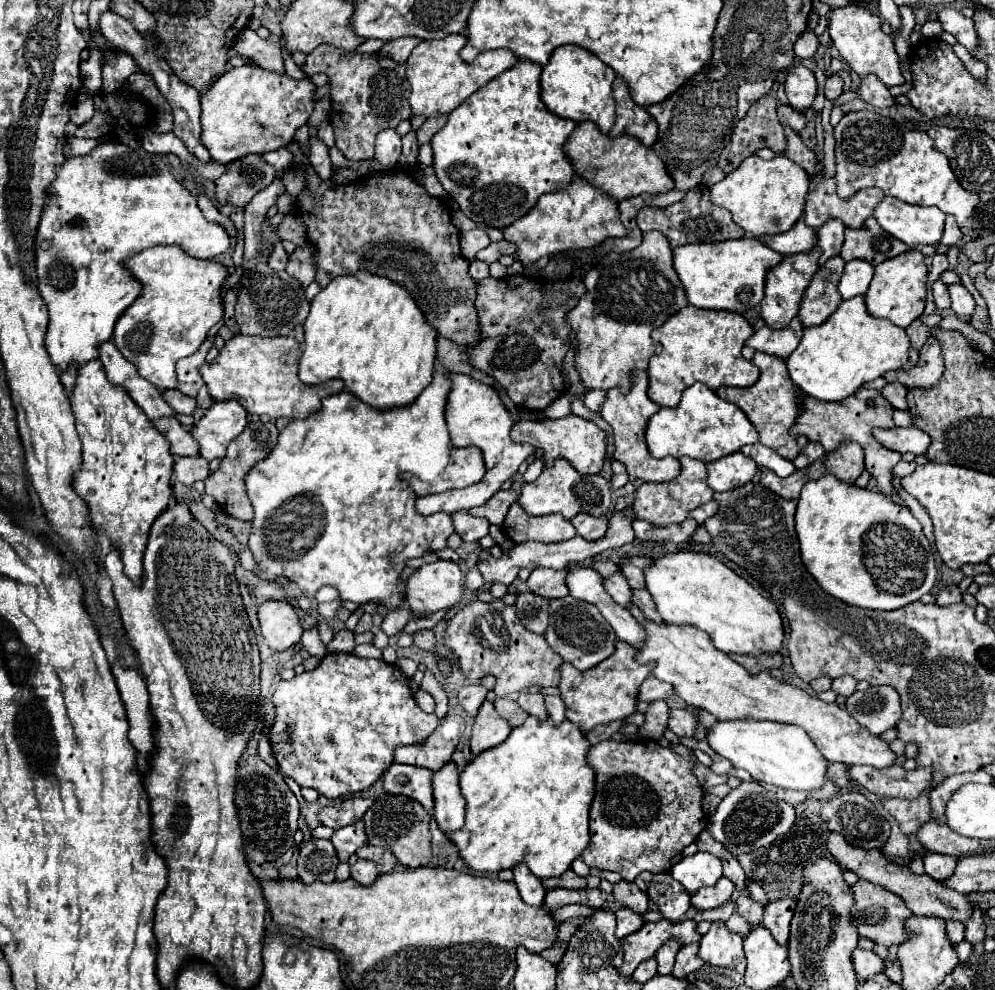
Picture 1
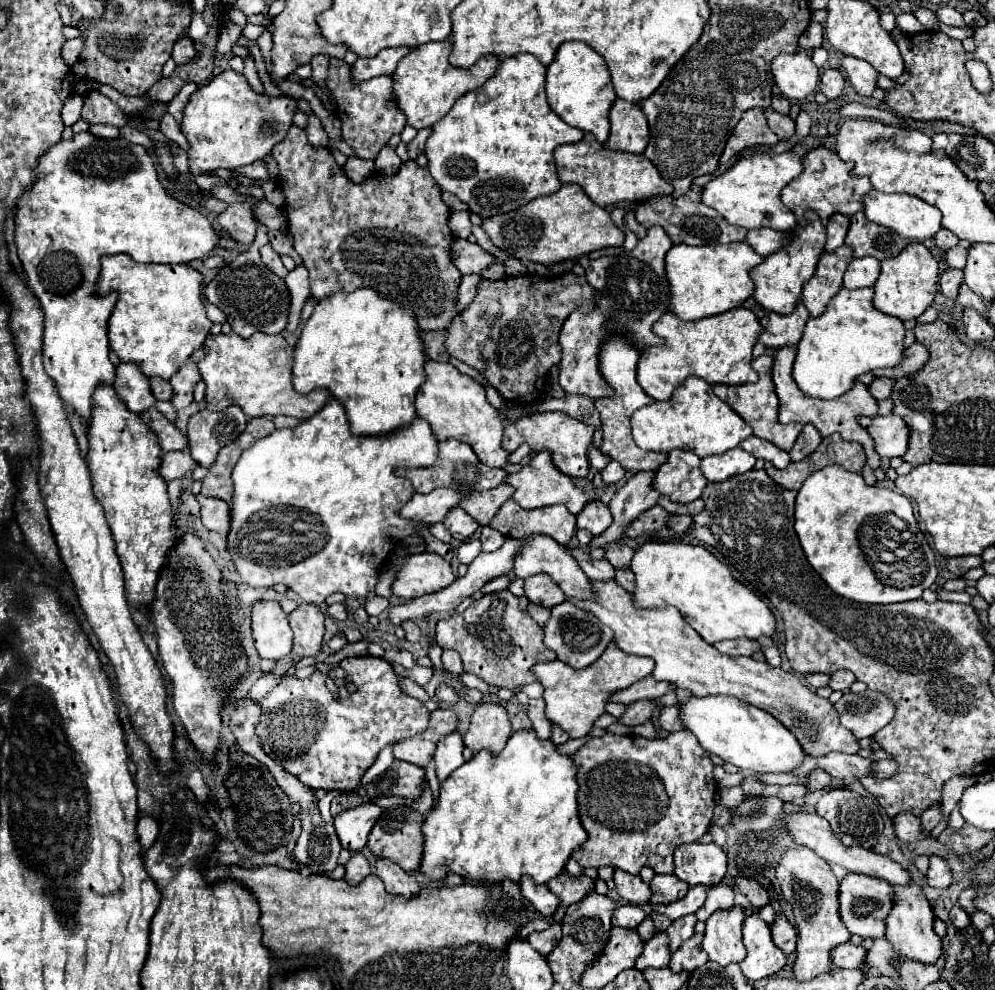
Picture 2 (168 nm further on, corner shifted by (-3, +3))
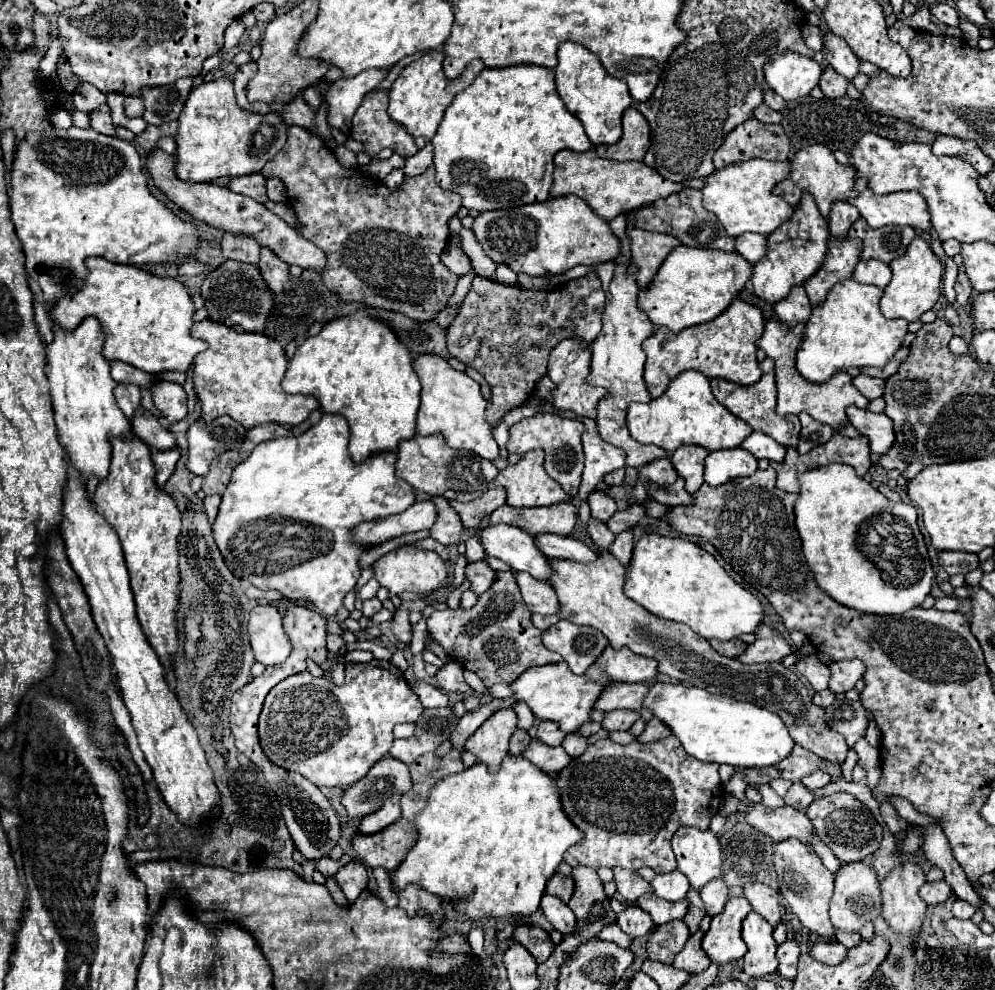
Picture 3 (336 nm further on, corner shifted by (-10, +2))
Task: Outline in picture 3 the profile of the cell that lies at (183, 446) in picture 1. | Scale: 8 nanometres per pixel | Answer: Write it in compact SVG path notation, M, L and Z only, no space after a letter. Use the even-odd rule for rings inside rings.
M138 408L130 418L132 428L140 440L144 440L152 450L172 450L176 448L176 436L162 426L160 418L152 416L146 408Z

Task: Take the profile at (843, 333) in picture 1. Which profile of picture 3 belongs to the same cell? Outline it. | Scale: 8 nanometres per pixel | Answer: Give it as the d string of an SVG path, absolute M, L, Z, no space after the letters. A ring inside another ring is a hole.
M846 280L840 282L826 298L826 302L822 306L816 306L812 310L812 316L806 324L804 330L804 338L802 344L798 348L796 354L796 370L802 374L802 378L814 382L814 384L822 384L826 380L830 380L836 372L846 370L846 368L854 368L854 366L886 366L888 360L896 354L896 350L902 346L906 334L908 334L908 322L906 320L886 320L880 312L880 302L882 298L882 290L876 286L864 286L858 284L854 280Z

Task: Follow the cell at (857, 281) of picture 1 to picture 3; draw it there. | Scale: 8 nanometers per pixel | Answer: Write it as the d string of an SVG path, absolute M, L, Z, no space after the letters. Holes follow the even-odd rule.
M860 260L856 270L854 270L854 276L852 276L856 282L862 282L862 284L872 284L872 286L878 286L878 288L886 288L892 274L890 274L890 266L884 264L884 262L878 262L878 260Z

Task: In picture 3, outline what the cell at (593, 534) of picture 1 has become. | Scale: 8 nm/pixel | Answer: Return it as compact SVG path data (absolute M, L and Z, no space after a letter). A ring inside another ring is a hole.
M592 492L588 496L588 504L592 508L592 518L596 518L596 520L600 520L604 524L616 512L616 502L608 494L602 494L602 492Z

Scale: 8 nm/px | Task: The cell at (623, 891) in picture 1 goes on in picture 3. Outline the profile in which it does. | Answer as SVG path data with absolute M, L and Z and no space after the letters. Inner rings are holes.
M614 868L614 882L618 886L618 892L620 896L634 904L638 902L638 896L644 896L644 894L650 894L652 888L650 884L634 870L624 870L624 868Z

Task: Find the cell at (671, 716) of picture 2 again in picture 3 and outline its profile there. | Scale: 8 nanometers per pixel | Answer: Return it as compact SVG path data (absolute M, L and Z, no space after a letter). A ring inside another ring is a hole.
M652 718L646 730L638 736L638 742L654 742L654 740L662 740L668 736L670 736L670 728L666 728L666 724L662 724L658 718Z

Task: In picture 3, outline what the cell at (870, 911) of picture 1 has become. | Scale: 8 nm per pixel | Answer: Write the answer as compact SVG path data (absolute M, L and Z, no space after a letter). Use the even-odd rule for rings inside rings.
M850 862L844 864L836 872L836 888L830 902L830 920L834 928L846 932L860 932L866 922L874 922L882 912L882 892L880 880L874 868L864 866L864 862Z

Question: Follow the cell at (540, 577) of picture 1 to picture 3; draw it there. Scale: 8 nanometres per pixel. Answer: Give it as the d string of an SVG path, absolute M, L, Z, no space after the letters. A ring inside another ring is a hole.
M520 572L516 578L522 598L530 612L538 614L558 614L558 596L548 582L536 580L526 572Z

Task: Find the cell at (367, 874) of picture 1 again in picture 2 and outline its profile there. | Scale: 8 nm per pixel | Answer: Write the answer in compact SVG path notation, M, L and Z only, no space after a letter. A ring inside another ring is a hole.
M353 853L351 855L351 859L347 861L347 865L345 865L345 881L349 883L349 885L357 885L357 883L361 883L365 877L369 875L369 863L367 863L367 859L365 859L365 855L363 853Z

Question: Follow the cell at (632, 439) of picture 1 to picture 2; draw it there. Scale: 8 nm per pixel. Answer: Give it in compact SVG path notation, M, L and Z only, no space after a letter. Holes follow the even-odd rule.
M619 333L609 335L609 339L605 339L601 343L601 351L599 351L599 373L601 377L613 387L615 397L603 397L595 401L595 407L601 415L601 431L603 431L603 443L601 443L601 451L607 453L611 459L615 459L617 463L621 463L621 467L625 467L629 473L639 473L639 471L657 471L659 465L667 459L665 453L657 453L657 451L647 451L643 453L643 449L639 449L631 437L631 425L629 425L629 417L633 415L633 411L637 411L639 407L645 407L649 403L653 403L653 399L641 389L641 385L637 383L637 361L639 361L639 349L625 337Z

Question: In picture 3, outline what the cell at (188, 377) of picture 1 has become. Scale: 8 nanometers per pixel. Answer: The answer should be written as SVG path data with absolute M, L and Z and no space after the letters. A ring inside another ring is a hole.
M160 382L152 388L152 398L170 422L178 422L188 414L188 394L182 384Z

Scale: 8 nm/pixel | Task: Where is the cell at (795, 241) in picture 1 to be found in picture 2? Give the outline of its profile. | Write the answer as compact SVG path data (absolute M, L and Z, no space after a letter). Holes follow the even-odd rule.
M751 229L745 241L755 253L767 257L771 251L777 251L777 247L783 245L783 233L777 233L773 229Z

